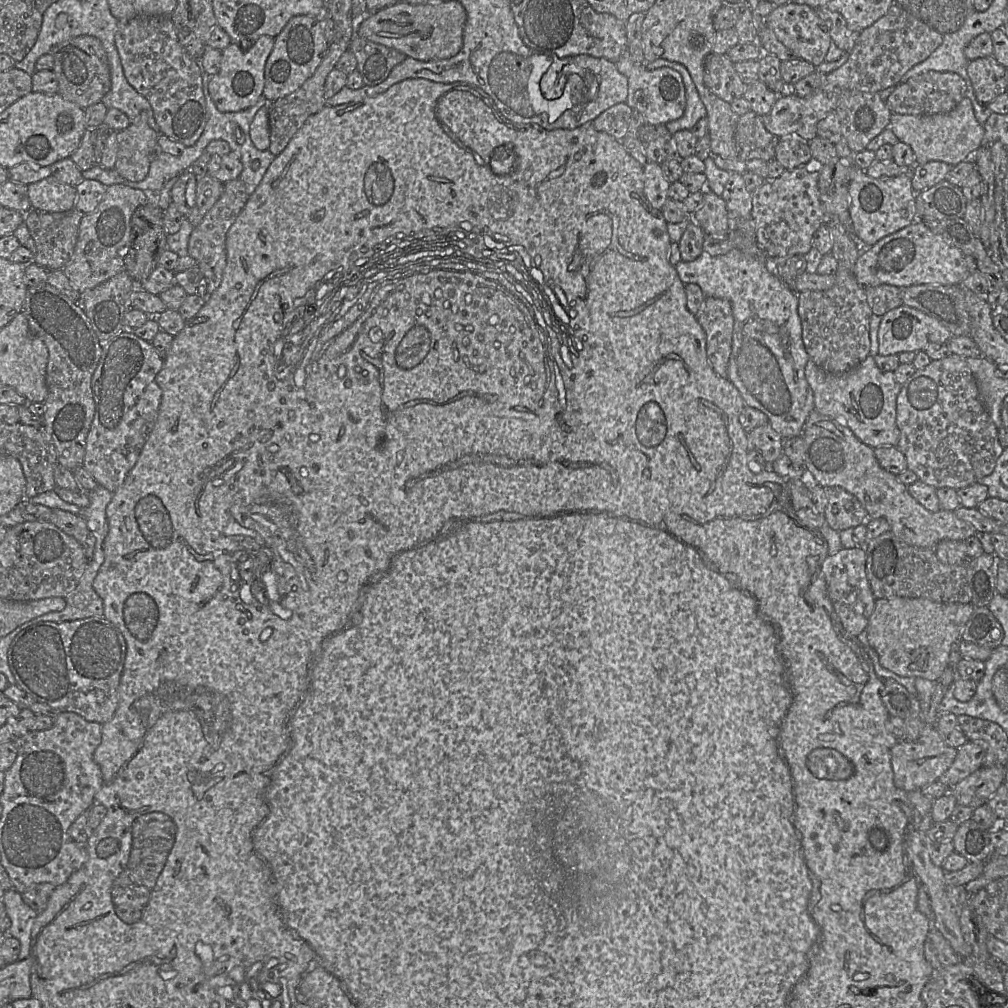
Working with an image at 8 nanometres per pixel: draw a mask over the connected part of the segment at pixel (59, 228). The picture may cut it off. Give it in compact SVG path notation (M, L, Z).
M76 208L65 212L27 212L24 222L36 245L34 262L48 271L62 270L73 255L83 215Z

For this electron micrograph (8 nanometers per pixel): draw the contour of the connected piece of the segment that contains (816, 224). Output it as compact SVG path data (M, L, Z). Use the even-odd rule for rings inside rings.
M807 165L785 170L777 178L765 178L751 193L751 218L758 247L770 260L806 255L812 248L815 232L825 223L825 213L818 190L818 169Z

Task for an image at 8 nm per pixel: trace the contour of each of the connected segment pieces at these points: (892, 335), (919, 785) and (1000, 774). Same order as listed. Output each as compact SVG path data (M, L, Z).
M901 305L885 313L878 331L882 356L902 352L925 351L931 343L947 343L950 331L935 318L922 311Z
M925 724L915 741L898 741L891 748L891 765L894 784L907 793L921 790L935 782L952 765L957 755L957 748L948 746L942 739L937 726Z
M1006 766L981 767L951 787L949 792L955 796L958 805L978 808L1004 783L1005 776Z

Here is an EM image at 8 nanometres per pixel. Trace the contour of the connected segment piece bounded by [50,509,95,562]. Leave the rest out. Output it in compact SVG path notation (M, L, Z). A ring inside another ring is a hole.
M53 509L50 522L66 534L74 537L81 544L88 562L93 558L95 537L81 515L61 509Z

